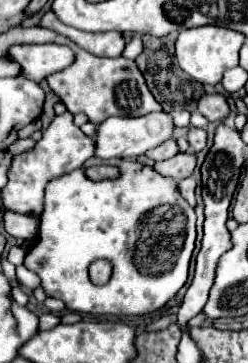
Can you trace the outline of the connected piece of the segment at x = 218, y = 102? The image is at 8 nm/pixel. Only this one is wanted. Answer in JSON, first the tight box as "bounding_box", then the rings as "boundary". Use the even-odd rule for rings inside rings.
{"bounding_box":[197,93,229,121],"boundary":[[[205,93],[205,95],[201,95],[201,99],[197,103],[197,109],[209,121],[223,121],[229,115],[227,95],[223,95],[223,93]]]}

